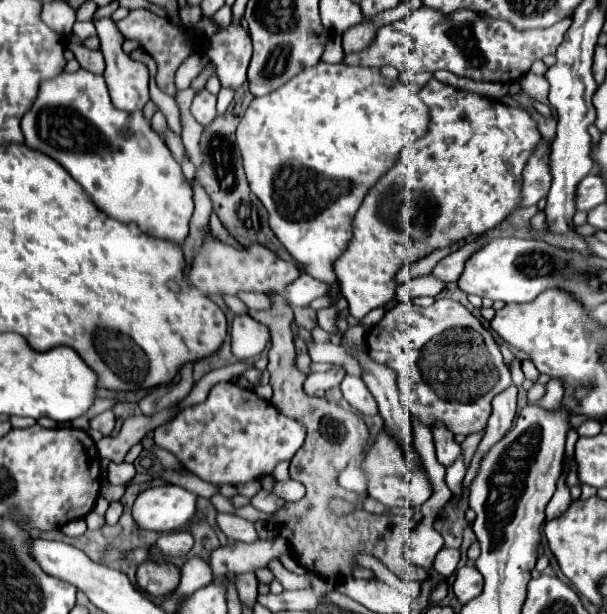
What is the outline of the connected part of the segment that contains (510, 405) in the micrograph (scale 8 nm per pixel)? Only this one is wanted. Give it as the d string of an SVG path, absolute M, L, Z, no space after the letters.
M510 384L506 390L502 390L500 394L494 396L492 400L492 414L484 432L484 438L478 446L478 452L474 454L474 460L470 464L470 468L466 470L466 478L464 478L464 488L468 488L468 484L472 482L472 476L476 474L476 468L480 464L480 456L484 452L488 452L488 448L492 444L496 444L496 440L504 438L504 432L508 432L508 428L512 426L512 420L516 416L516 392L518 388L514 384Z

